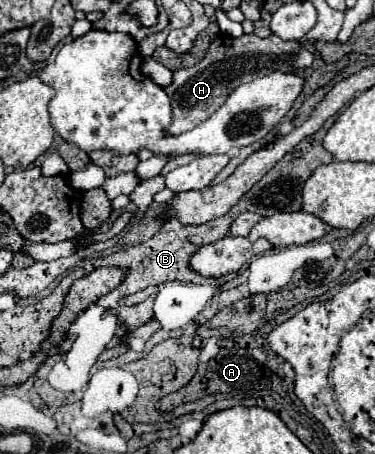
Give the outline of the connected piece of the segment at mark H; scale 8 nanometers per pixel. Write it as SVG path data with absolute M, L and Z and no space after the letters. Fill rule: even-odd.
M254 33L242 35L240 39L218 35L200 63L188 69L174 71L174 81L170 87L166 87L166 93L170 95L172 109L174 109L174 121L168 131L184 133L196 127L198 123L206 121L216 109L220 109L220 105L224 105L228 95L246 81L252 81L260 75L268 75L274 71L282 71L282 73L302 71L310 67L312 61L314 61L314 53L304 49L300 41L282 41L276 35L260 39Z

